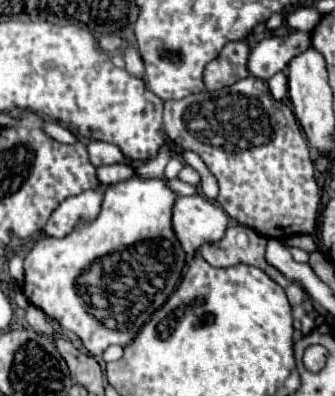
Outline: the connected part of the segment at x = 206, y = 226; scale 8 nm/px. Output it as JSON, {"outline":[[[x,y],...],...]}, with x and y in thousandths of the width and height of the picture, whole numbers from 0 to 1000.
{"outline":[[[585,487],[567,497],[531,497],[525,503],[519,528],[513,528],[513,578],[519,578],[543,629],[561,644],[579,644],[603,614],[657,609],[657,598],[669,598],[675,573],[681,573],[681,543],[669,538],[669,528],[657,518],[639,518],[615,497],[597,497]]]}

